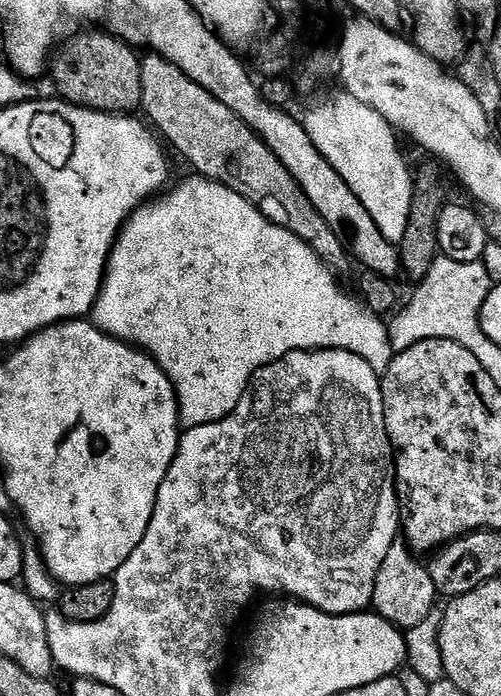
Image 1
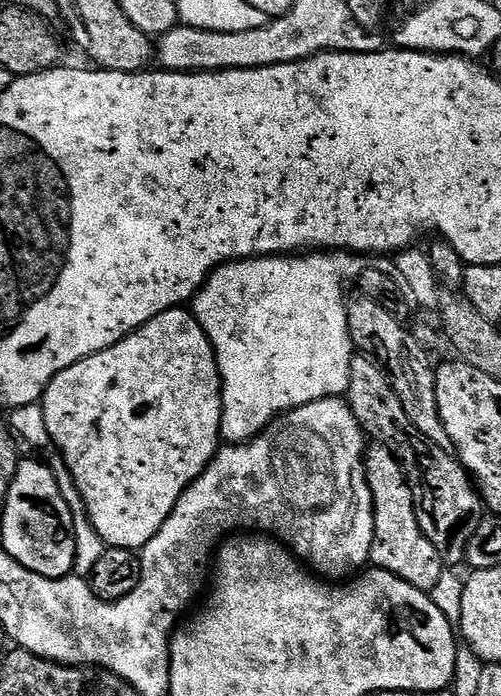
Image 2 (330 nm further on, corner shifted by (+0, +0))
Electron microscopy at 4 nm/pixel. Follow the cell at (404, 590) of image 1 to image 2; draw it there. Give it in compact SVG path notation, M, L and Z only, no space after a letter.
M373 443L364 454L364 476L368 479L374 506L374 542L370 550L371 567L394 574L398 578L402 578L402 582L410 582L410 586L414 586L418 590L432 592L446 571L446 565L444 559L438 554L438 550L434 550L434 542L430 542L430 538L426 538L426 534L422 534L422 530L418 526L414 498L410 494L410 486L402 466L396 461L389 448Z

